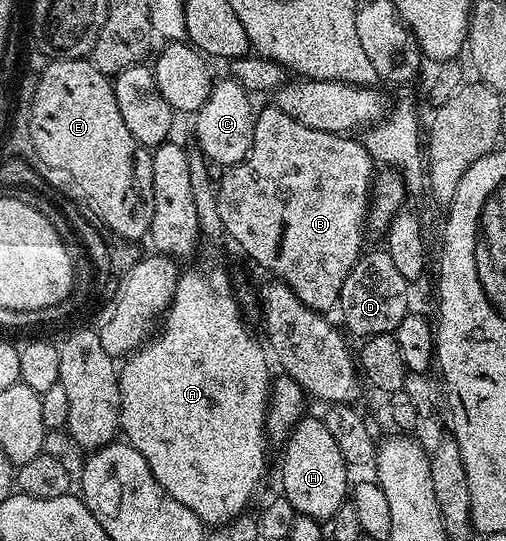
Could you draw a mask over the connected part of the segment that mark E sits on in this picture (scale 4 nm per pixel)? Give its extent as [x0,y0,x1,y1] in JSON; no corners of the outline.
[29,58,149,240]

